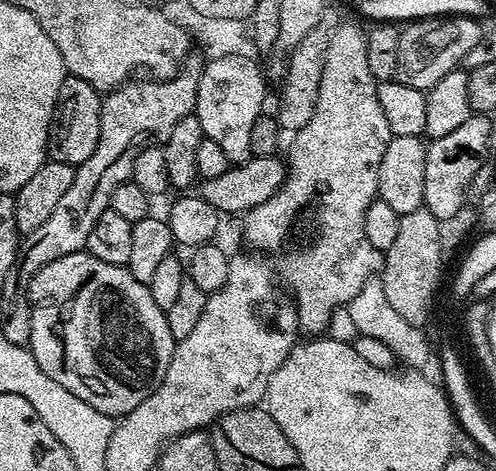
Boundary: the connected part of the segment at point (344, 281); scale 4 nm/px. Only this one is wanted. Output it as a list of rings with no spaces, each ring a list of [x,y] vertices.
[[[340,25],[331,30],[328,50],[324,53],[318,103],[314,115],[310,115],[310,123],[291,138],[282,187],[243,218],[245,243],[252,248],[249,250],[263,255],[274,266],[279,284],[289,289],[300,329],[308,335],[323,334],[320,332],[331,323],[332,312],[348,307],[363,285],[382,269],[381,250],[366,239],[364,226],[366,211],[378,197],[378,163],[382,163],[382,154],[393,136],[378,103],[377,84],[366,60],[365,30],[356,25]]]

